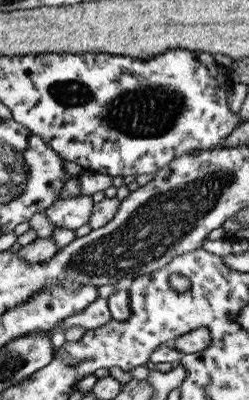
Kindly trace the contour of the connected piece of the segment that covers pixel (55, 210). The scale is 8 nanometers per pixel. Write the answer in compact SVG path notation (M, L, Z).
M80 194L77 197L56 199L43 213L53 228L66 228L74 232L90 220L93 204L90 195Z

